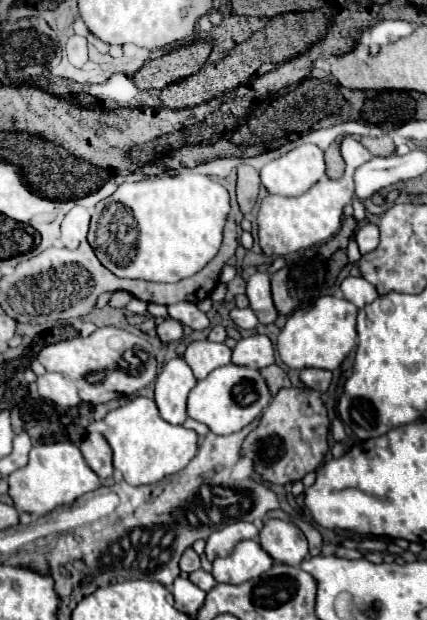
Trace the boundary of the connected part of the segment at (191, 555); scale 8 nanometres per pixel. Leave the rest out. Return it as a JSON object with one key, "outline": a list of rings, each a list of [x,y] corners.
{"outline":[[[187,548],[187,550],[185,550],[185,554],[181,556],[179,566],[181,566],[181,572],[185,572],[185,574],[191,574],[191,572],[199,570],[199,568],[201,568],[199,554],[197,554],[193,548]]]}

